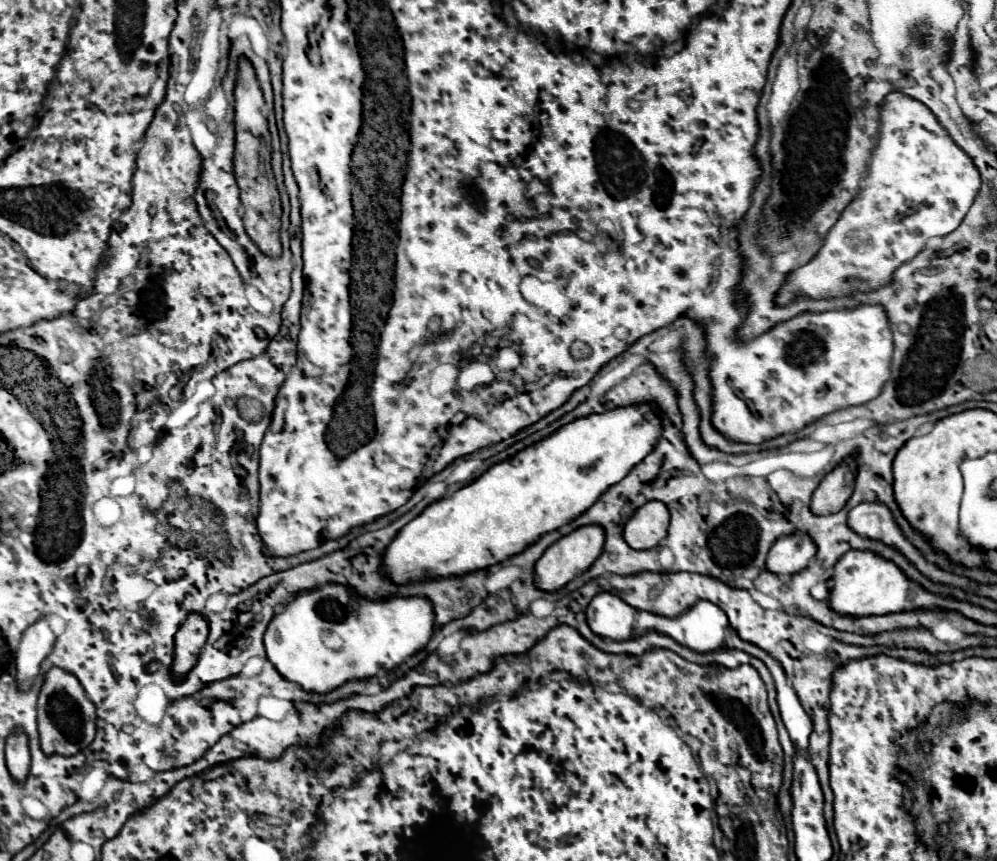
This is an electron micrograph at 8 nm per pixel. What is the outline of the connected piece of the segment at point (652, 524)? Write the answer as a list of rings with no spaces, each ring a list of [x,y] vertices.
[[[650,500],[640,506],[624,526],[624,540],[634,550],[648,550],[664,542],[670,524],[668,506],[660,500]]]

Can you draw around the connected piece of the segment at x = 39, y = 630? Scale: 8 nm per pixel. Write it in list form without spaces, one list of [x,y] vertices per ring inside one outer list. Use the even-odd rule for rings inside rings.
[[[48,618],[36,620],[22,634],[18,652],[16,652],[16,668],[18,668],[18,686],[30,688],[32,676],[40,672],[42,660],[48,656],[56,640],[56,634],[48,626]]]

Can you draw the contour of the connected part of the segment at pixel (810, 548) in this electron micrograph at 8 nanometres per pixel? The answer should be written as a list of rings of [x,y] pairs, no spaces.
[[[792,532],[778,538],[768,552],[768,570],[780,576],[792,576],[808,566],[808,560],[816,554],[816,544],[808,532]]]

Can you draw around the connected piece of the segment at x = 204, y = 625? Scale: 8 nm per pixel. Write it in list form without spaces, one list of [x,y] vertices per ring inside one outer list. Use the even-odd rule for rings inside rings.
[[[192,612],[186,622],[180,626],[180,630],[176,632],[176,648],[174,648],[174,664],[172,664],[172,674],[176,676],[184,676],[188,674],[196,660],[198,660],[198,652],[200,648],[206,644],[208,638],[208,622],[202,614]]]

